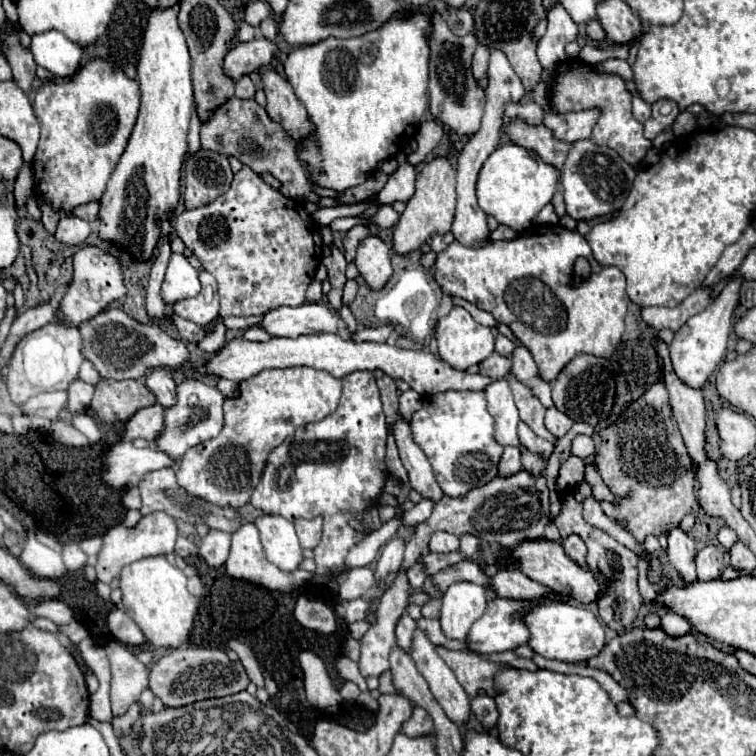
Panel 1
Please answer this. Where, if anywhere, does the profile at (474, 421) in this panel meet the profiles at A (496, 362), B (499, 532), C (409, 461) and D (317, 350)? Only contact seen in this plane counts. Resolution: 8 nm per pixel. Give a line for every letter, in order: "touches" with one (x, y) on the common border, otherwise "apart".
A: apart
B: touches (470, 490)
C: touches (426, 458)
D: touches (453, 390)

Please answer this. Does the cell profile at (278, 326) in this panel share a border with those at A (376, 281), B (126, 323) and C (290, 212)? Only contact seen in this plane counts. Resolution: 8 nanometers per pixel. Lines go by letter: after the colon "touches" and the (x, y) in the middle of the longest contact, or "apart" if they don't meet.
A: apart
B: apart
C: touches (284, 305)

